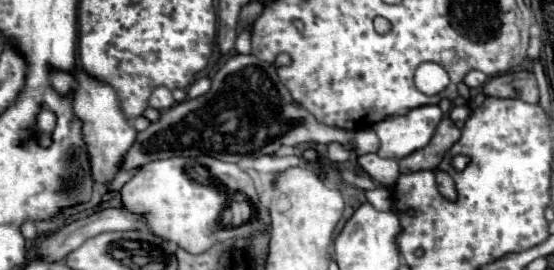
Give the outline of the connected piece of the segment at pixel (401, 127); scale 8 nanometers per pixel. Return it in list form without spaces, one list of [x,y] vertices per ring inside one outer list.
[[[421,106],[403,118],[389,118],[389,122],[379,122],[379,126],[373,126],[381,140],[377,154],[399,160],[415,150],[421,150],[431,140],[439,120],[439,106]]]

